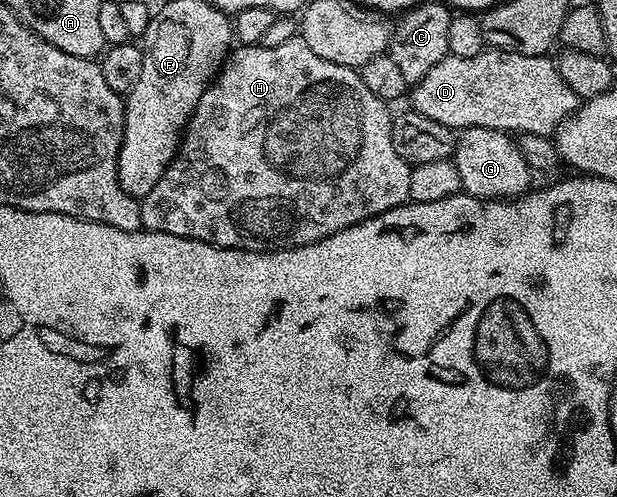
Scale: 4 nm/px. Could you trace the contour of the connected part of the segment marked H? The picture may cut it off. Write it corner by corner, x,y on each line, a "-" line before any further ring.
302,38
282,42
282,46
264,47
263,44
240,46
229,55
224,67
216,74
215,80
208,85
202,94
198,106
192,111
188,127
184,129
180,146
176,149
176,157
170,162
166,174
158,178
154,190
140,200
142,225
149,232
174,234
178,238
190,238
198,242
213,244
219,248
241,248
251,252
266,252
283,248
297,248
314,244
328,236
338,234
363,220
374,218
386,210
396,208
399,204
409,203
410,174
413,165
408,164
394,150
392,137
393,113
388,112
389,105
380,100
362,82
359,71
346,66
338,66
334,62
326,62
326,58
318,58
310,46

